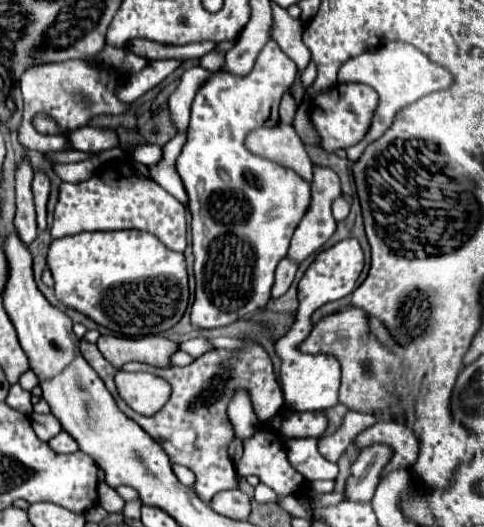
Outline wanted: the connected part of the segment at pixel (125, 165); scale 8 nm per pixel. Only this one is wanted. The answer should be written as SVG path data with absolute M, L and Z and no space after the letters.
M113 159L105 163L103 169L97 171L87 181L61 183L59 201L55 207L55 221L51 227L53 239L75 235L81 231L123 231L123 229L149 231L171 251L183 253L187 247L183 205L153 179L141 179L133 171L131 161Z

